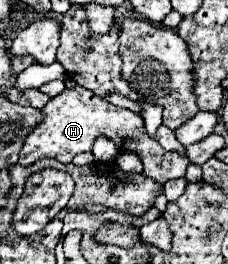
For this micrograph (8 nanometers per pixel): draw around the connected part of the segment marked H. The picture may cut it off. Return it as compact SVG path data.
M81 86L65 88L59 96L47 102L47 106L43 108L43 122L39 122L35 130L27 136L21 156L19 156L19 164L27 168L41 158L55 158L61 164L69 164L75 154L89 152L99 134L105 134L107 138L111 138L123 152L125 150L139 152L143 166L145 166L143 174L153 178L155 182L165 184L167 180L185 176L185 170L189 166L187 156L181 156L179 152L167 152L165 148L161 148L157 140L153 140L147 134L143 126L143 118L137 112L117 108Z

